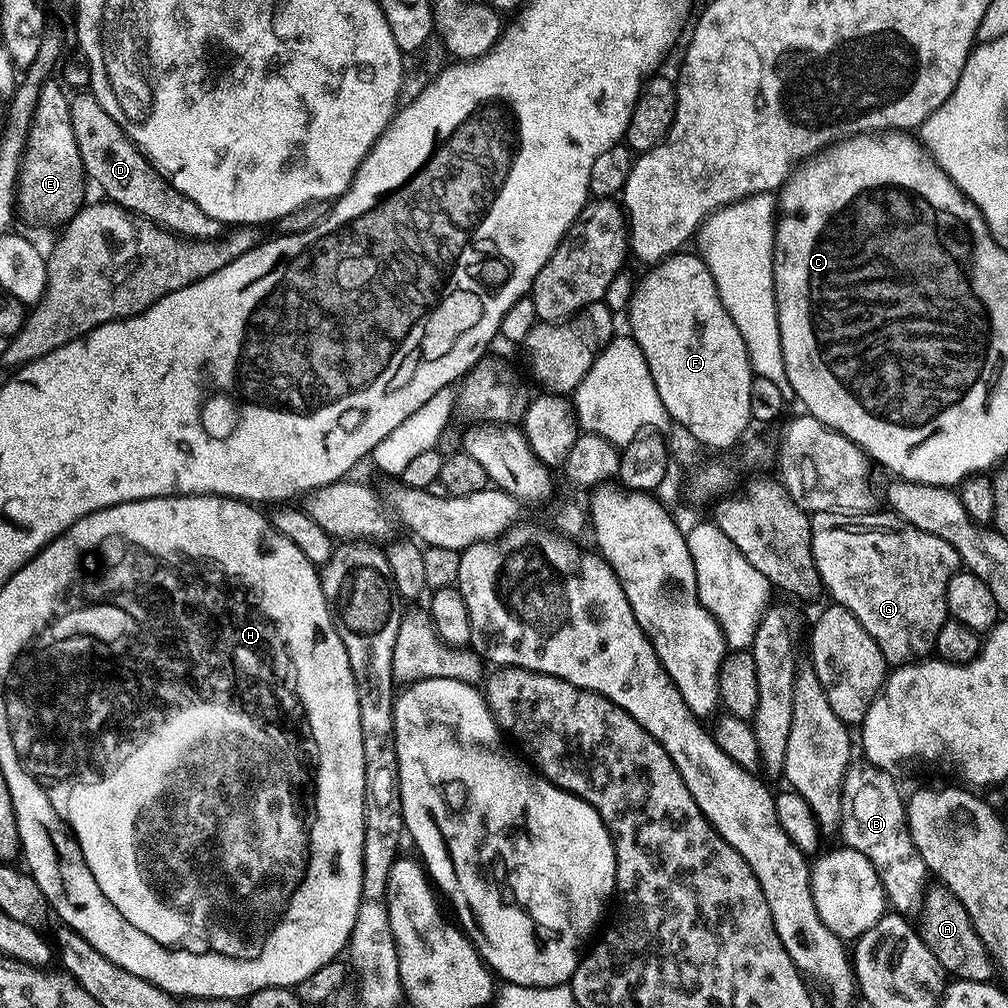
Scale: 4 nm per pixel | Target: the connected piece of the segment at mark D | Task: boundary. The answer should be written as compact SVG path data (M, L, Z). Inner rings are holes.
M80 90L70 99L70 122L74 126L74 138L78 142L80 157L84 163L87 179L92 180L105 192L107 199L121 204L132 212L139 212L148 220L163 225L184 236L211 238L221 235L220 221L210 218L190 198L183 196L161 172L149 161L147 156L129 140L120 127L116 116L106 114L98 98L90 90Z

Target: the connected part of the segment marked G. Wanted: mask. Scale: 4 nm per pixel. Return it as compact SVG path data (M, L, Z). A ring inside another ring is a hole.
M880 511L811 513L812 553L814 554L814 562L818 566L820 583L826 589L827 595L829 592L832 595L831 599L835 603L844 605L850 610L850 614L854 614L854 618L858 618L858 622L862 622L866 634L870 634L870 638L874 638L874 642L878 642L878 646L882 650L884 657L888 659L889 665L903 666L927 657L935 649L938 630L942 630L942 626L950 619L947 606L947 584L961 567L960 556L954 550L954 546L950 546L950 542L946 542L934 534L926 534L926 530L918 530L918 526L906 522L901 516L895 515L891 511Z

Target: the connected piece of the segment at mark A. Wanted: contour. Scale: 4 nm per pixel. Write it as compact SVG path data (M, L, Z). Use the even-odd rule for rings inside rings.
M935 886L923 893L918 905L920 912L920 924L918 931L922 942L938 958L938 962L944 967L949 977L957 980L969 980L970 982L991 981L994 976L992 957L988 955L982 938L974 930L970 922L970 914L966 914L966 906L954 898L950 889L943 886Z

